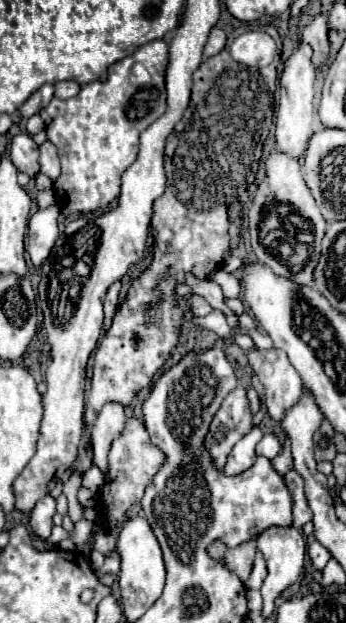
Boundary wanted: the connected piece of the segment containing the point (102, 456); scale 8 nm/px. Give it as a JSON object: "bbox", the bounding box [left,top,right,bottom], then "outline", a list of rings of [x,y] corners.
{"bbox":[91,403,125,471],"outline":[[[105,403],[99,411],[95,423],[91,425],[91,445],[93,445],[93,463],[105,471],[107,467],[107,451],[111,441],[123,431],[125,411],[119,403]]]}

